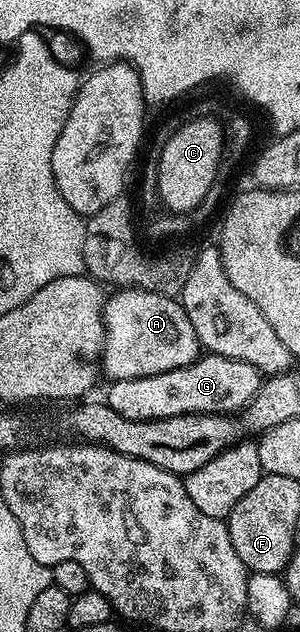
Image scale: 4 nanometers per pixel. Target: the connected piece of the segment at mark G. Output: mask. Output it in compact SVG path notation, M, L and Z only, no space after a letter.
M202 354L183 368L168 370L154 377L113 381L109 385L110 393L104 396L104 400L112 410L133 420L159 420L162 417L183 416L189 412L234 414L250 403L263 379L256 366L248 366L248 362Z

